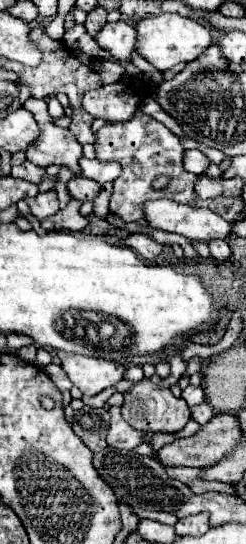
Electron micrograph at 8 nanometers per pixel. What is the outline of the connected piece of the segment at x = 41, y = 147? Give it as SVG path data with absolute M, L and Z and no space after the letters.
M29 98L23 106L35 116L35 120L41 128L39 140L35 144L31 144L27 150L27 160L41 168L47 168L51 164L65 166L73 172L73 176L79 176L81 174L79 160L83 158L83 150L81 150L81 144L77 142L77 138L73 136L73 132L69 128L59 128L51 120L43 100Z

